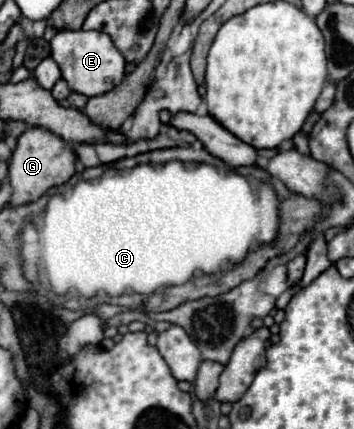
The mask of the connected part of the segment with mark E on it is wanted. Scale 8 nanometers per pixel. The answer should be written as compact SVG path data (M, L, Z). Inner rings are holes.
M58 31L52 41L52 59L58 63L62 79L68 83L70 91L82 93L86 97L98 97L114 89L124 79L126 61L120 51L110 43L108 35L100 31Z

